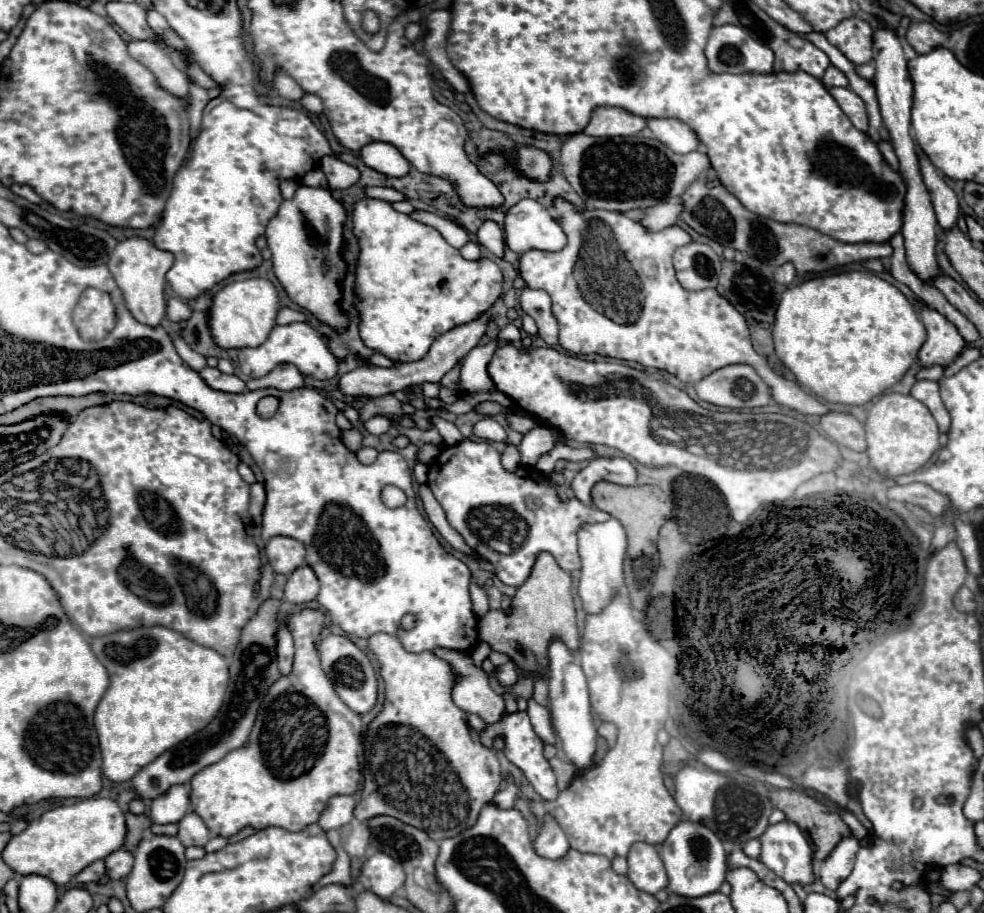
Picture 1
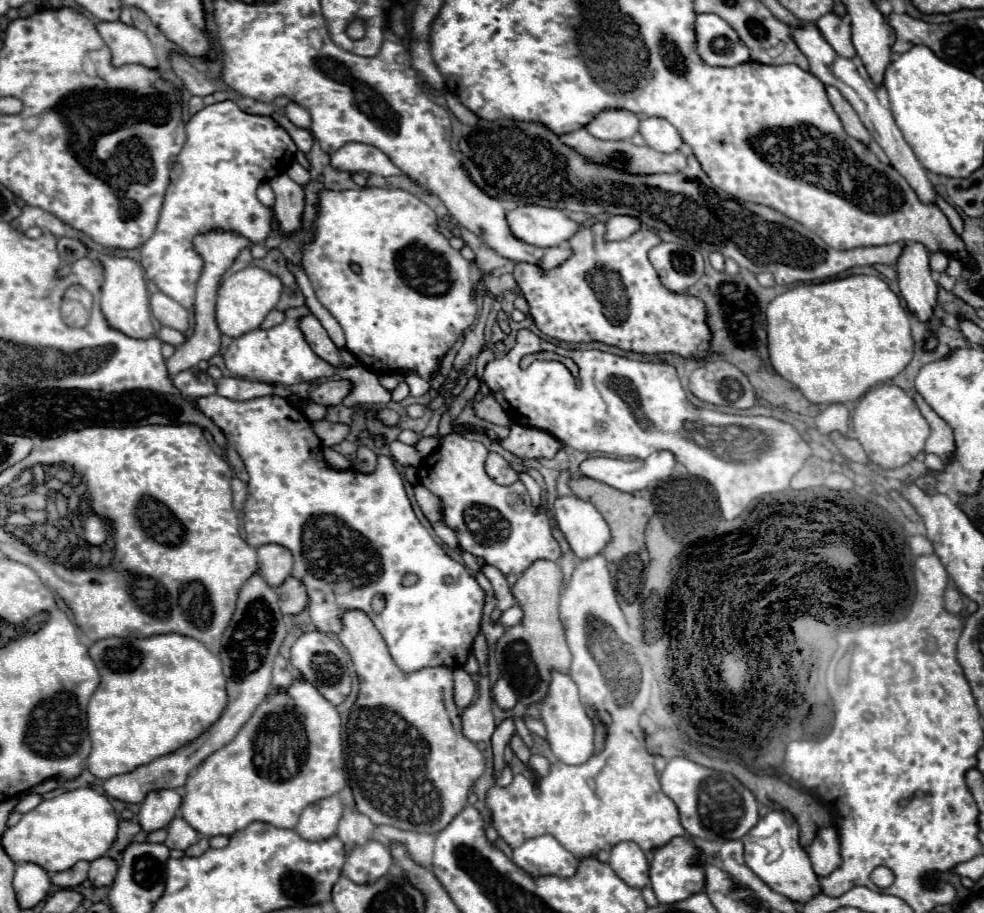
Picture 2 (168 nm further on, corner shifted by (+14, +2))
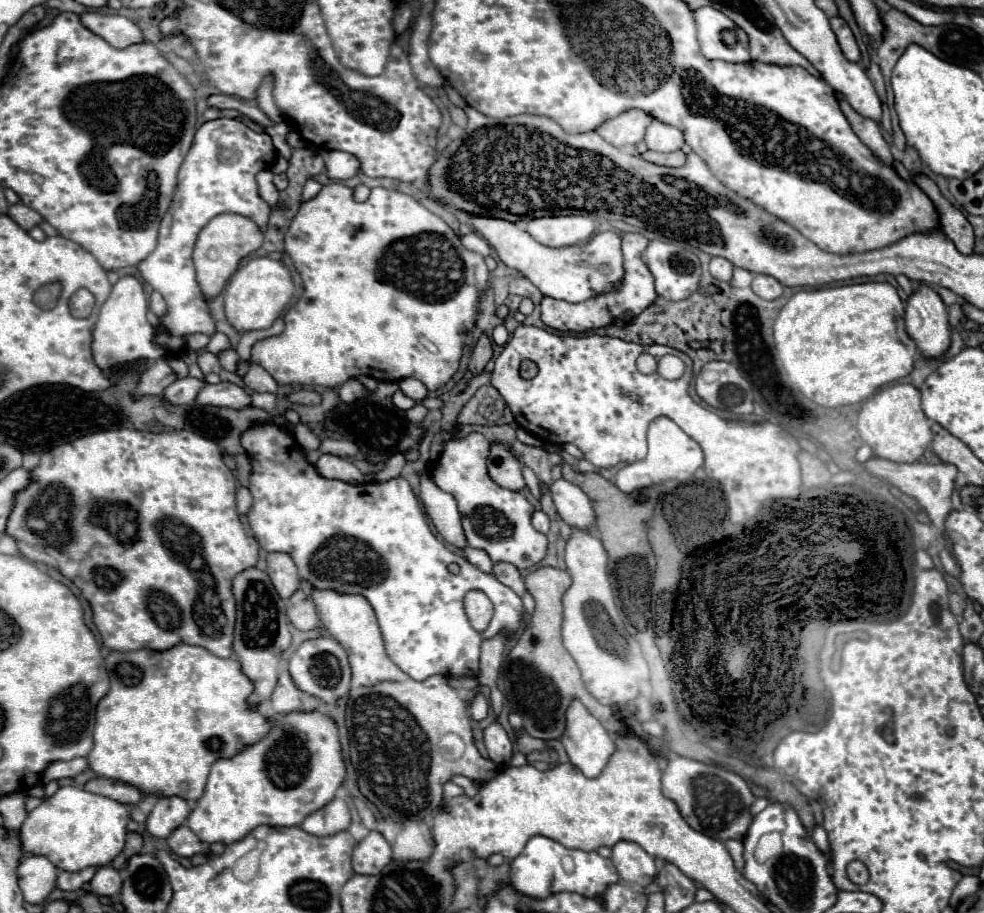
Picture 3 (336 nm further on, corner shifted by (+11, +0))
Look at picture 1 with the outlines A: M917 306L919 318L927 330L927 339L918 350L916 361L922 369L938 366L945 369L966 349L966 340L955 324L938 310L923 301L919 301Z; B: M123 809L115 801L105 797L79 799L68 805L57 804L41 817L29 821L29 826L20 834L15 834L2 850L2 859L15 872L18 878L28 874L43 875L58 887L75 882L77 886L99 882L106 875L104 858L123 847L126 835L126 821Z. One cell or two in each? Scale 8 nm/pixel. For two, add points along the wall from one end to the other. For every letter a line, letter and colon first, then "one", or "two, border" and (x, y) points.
A: one
B: two, border (103, 859), (96, 859), (86, 865), (72, 879), (73, 881)

